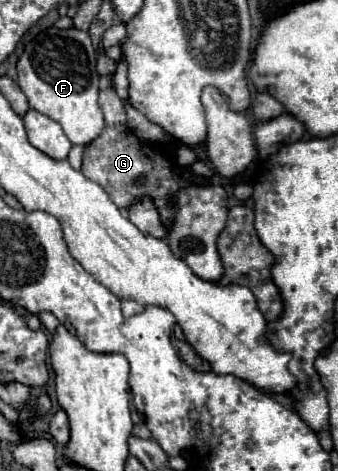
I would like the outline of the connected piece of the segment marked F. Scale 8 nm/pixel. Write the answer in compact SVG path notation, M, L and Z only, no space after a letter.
M50 27L42 31L32 43L26 45L16 69L18 85L28 97L30 107L60 123L72 145L90 145L104 131L106 121L98 105L96 49L92 47L86 31L74 27Z

